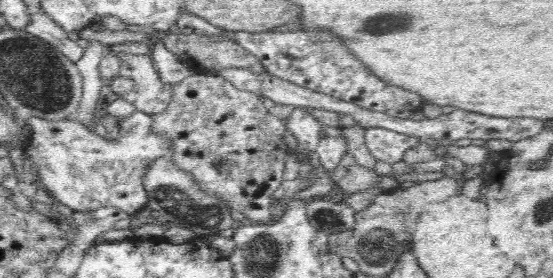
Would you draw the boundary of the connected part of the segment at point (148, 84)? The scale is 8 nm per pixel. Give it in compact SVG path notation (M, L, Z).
M118 53L117 56L121 58L118 76L130 78L133 82L133 89L129 93L117 97L150 115L162 112L171 101L174 86L160 81L160 73L150 55Z

